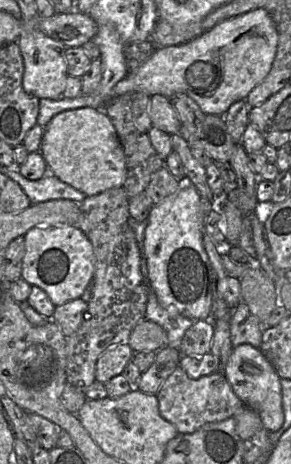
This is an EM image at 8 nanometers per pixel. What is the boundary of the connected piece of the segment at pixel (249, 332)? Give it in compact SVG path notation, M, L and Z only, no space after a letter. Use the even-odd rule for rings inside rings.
M245 302L239 303L230 318L230 336L233 347L250 344L259 348L262 342L264 325L250 311Z

